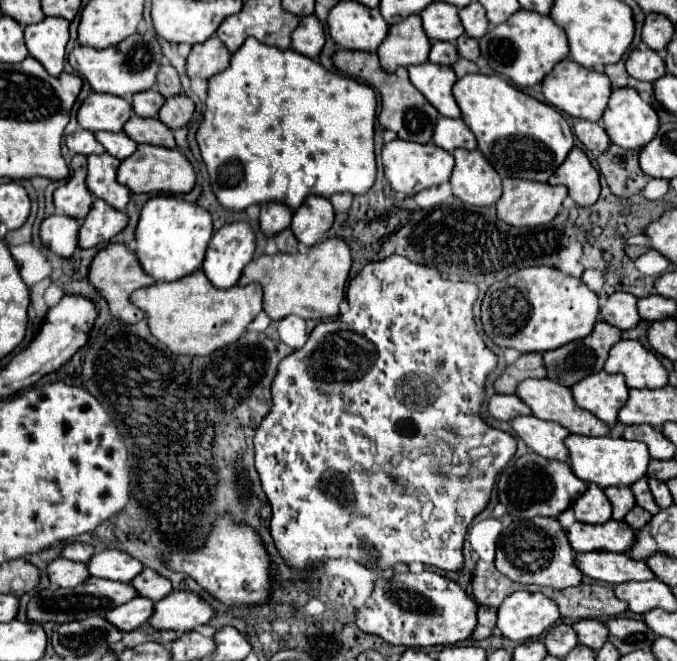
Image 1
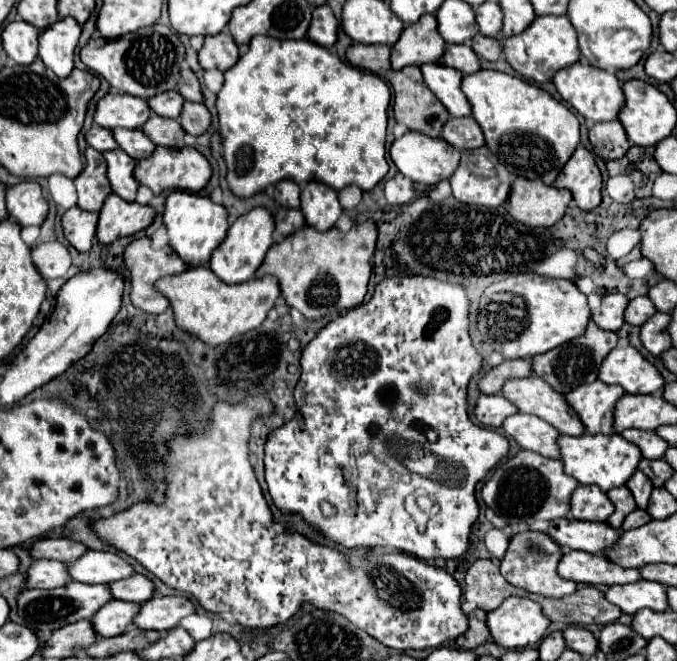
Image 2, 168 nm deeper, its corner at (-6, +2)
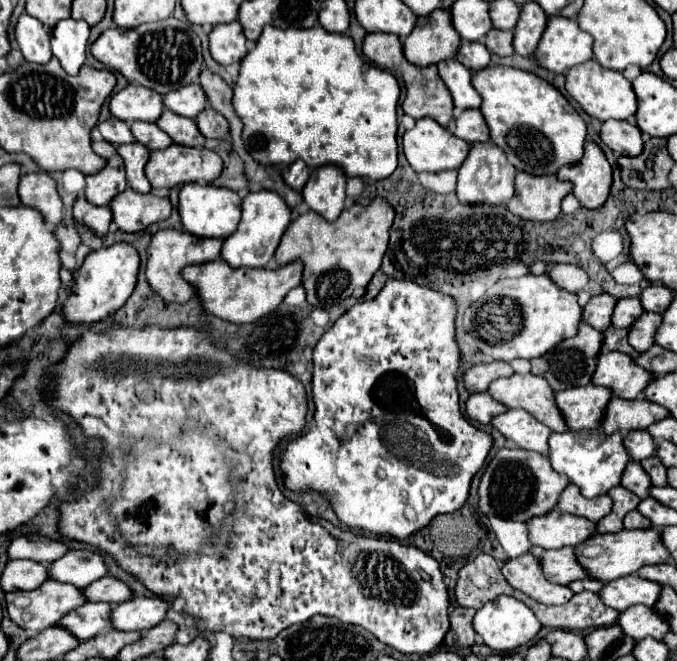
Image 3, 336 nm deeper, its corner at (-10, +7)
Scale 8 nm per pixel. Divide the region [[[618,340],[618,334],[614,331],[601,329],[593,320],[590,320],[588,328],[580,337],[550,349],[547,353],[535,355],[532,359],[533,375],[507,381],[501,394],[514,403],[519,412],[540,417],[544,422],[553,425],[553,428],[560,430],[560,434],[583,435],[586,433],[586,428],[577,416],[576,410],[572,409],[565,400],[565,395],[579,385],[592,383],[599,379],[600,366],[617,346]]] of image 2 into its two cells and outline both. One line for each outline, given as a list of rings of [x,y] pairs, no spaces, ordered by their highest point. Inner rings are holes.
[[[590,320],[588,328],[580,337],[550,349],[547,353],[535,355],[532,359],[533,374],[542,377],[557,392],[567,395],[579,385],[592,383],[599,379],[600,366],[607,355],[617,346],[618,340],[618,334],[614,331],[601,329],[593,320]]]
[[[533,374],[507,381],[501,394],[514,403],[519,412],[540,417],[560,430],[562,435],[579,436],[586,433],[582,420],[565,400],[565,395],[550,387],[542,377]]]

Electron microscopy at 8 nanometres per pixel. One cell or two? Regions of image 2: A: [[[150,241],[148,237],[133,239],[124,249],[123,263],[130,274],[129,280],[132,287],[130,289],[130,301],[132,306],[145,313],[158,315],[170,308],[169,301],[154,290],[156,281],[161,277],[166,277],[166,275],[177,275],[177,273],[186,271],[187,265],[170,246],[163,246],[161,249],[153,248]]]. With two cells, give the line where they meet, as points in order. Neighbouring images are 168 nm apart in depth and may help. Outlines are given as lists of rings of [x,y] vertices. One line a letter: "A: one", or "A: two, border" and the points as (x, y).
A: one

